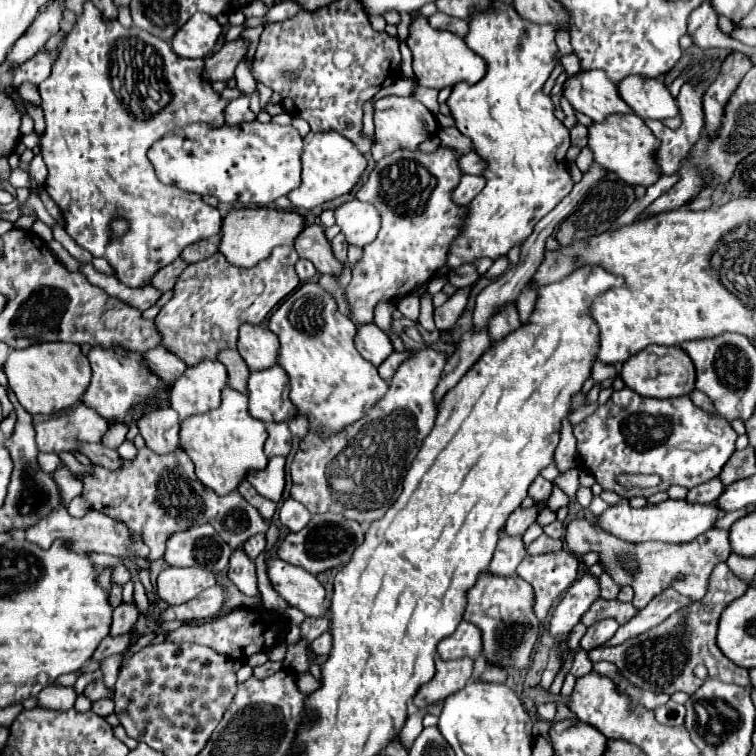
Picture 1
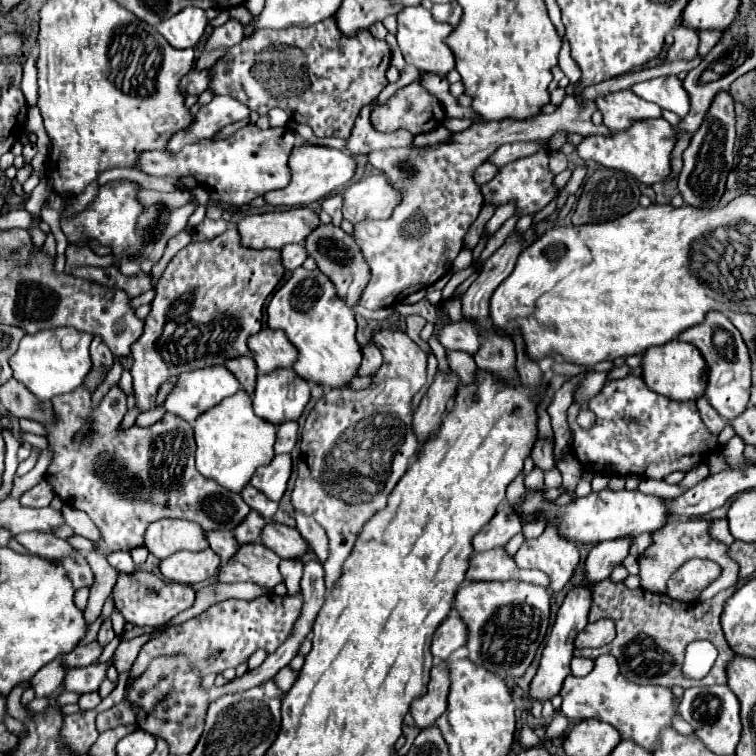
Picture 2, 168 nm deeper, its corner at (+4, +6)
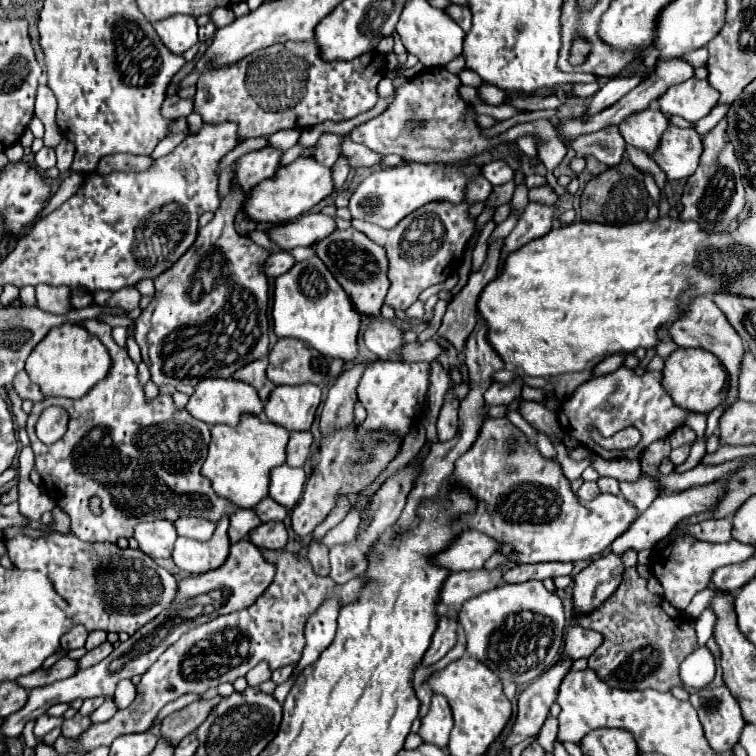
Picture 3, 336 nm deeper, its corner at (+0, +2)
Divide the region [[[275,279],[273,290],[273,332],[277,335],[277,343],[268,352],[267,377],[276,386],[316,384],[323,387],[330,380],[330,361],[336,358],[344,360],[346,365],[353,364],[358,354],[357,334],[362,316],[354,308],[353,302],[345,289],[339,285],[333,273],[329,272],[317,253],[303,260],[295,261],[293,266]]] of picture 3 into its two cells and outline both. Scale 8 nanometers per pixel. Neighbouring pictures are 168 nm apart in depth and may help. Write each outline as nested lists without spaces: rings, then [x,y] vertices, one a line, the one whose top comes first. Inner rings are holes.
[[[317,253],[293,266],[275,279],[273,290],[273,332],[277,338],[295,338],[328,357],[353,364],[358,354],[357,334],[362,316],[354,308],[345,289],[339,285]]]
[[[279,338],[275,346],[270,348],[266,373],[269,380],[272,380],[276,386],[311,383],[323,387],[327,384],[325,380],[331,378],[328,357],[295,338]]]

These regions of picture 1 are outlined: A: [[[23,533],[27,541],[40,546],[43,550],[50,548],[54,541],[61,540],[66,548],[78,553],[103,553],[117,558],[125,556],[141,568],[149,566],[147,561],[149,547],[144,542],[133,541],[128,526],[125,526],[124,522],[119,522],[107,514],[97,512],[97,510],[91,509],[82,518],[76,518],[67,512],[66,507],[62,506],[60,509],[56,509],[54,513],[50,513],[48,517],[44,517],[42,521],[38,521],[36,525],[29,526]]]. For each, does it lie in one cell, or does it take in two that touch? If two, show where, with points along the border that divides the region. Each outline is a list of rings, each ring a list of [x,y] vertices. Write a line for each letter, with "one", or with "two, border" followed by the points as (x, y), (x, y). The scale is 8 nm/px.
A: one

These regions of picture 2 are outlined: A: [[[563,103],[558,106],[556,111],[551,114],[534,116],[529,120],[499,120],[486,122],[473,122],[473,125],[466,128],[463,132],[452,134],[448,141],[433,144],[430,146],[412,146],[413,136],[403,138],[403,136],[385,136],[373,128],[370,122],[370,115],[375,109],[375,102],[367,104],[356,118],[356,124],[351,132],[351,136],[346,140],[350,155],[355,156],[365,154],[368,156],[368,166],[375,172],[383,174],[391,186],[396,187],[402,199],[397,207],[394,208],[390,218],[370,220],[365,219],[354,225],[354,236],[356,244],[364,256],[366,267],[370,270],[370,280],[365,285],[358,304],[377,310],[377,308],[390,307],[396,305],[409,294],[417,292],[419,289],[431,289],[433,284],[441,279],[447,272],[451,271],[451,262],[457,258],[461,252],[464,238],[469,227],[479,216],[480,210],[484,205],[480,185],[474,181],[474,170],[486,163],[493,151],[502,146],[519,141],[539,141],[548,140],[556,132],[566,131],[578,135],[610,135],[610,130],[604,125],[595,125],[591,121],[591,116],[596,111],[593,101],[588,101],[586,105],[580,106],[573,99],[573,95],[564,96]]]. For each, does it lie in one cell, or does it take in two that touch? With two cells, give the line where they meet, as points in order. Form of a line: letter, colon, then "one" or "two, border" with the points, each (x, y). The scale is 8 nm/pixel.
A: two, border (412, 146), (380, 148), (371, 151), (368, 155)

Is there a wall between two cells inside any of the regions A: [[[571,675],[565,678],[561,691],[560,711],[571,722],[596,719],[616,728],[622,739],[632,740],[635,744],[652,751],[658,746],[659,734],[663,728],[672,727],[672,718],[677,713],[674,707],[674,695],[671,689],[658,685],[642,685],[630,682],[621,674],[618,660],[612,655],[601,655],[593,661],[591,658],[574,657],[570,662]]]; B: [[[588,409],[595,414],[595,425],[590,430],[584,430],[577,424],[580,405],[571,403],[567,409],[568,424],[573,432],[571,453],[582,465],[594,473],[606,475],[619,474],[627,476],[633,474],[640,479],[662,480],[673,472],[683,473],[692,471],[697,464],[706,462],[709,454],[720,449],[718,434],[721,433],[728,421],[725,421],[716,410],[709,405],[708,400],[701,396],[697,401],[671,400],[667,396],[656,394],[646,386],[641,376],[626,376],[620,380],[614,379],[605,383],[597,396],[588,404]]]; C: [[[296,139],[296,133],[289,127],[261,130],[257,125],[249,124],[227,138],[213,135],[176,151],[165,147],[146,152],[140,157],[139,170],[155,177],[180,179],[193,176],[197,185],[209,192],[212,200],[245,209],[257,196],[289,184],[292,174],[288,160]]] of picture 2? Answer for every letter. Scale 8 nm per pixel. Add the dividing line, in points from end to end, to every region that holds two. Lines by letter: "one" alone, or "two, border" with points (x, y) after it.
A: two, border (594, 661), (592, 669), (586, 675), (570, 675)
B: two, border (696, 401), (695, 405), (702, 422), (712, 433), (717, 435)
C: one

